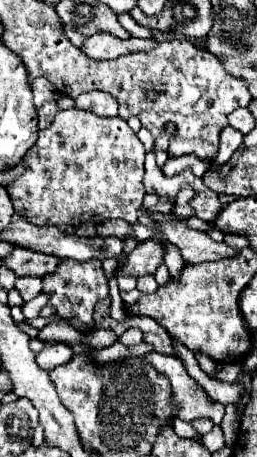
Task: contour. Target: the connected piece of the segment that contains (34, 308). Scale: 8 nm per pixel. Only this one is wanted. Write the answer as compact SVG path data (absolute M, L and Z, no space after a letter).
M39 293L35 299L31 299L31 301L23 303L23 305L21 305L21 309L23 309L25 319L29 321L29 319L39 317L39 313L41 313L41 309L47 305L47 301L49 301L49 295L47 295L47 293Z

